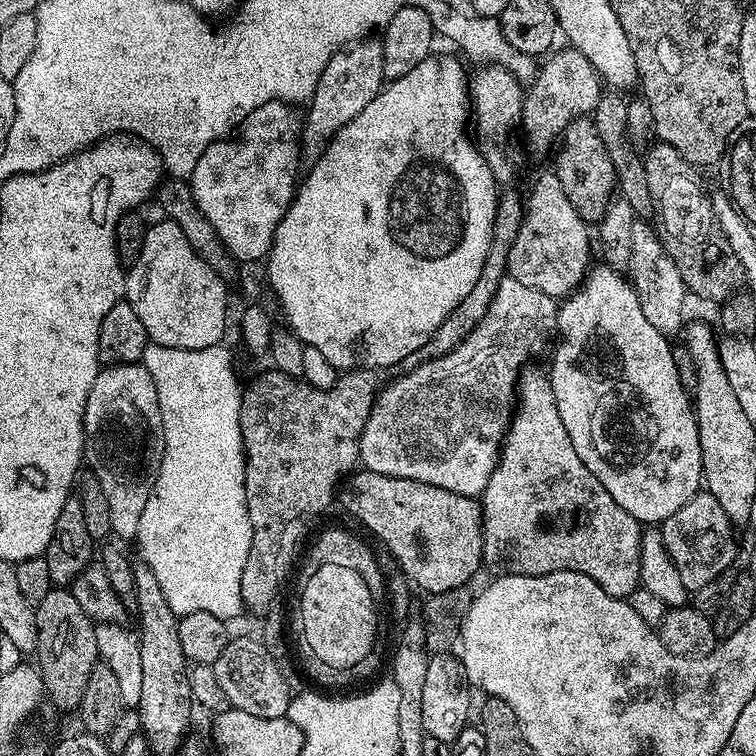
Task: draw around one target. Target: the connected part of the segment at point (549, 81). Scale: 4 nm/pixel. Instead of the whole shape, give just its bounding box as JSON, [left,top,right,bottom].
[519,47,602,156]

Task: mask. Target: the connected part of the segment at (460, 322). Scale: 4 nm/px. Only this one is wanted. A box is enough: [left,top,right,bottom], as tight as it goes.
[398,192,521,373]

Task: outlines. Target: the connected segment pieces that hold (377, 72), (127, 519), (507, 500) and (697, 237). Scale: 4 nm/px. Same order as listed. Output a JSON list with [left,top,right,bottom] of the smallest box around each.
[[300,38,386,165],[84,363,164,541],[482,367,642,598],[642,142,744,302]]

